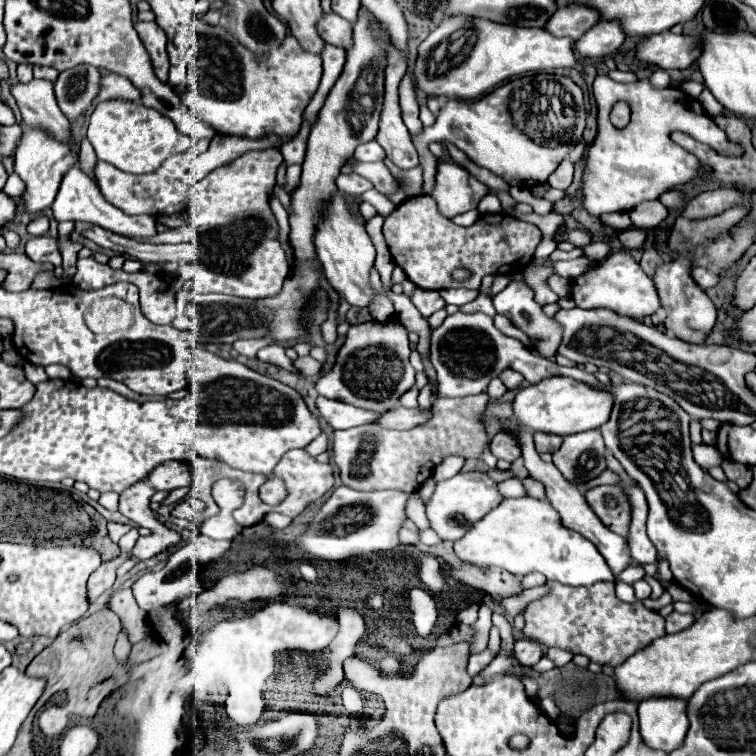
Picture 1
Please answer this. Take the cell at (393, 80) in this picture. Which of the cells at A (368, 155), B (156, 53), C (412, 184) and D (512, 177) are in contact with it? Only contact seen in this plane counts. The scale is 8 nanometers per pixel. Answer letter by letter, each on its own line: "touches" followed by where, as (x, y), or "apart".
A: touches (381, 146)
B: apart
C: touches (399, 167)
D: touches (415, 148)

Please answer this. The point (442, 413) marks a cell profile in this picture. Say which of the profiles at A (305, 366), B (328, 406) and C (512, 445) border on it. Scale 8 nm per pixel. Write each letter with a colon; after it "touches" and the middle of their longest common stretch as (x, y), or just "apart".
A: apart
B: touches (354, 426)
C: touches (491, 451)

